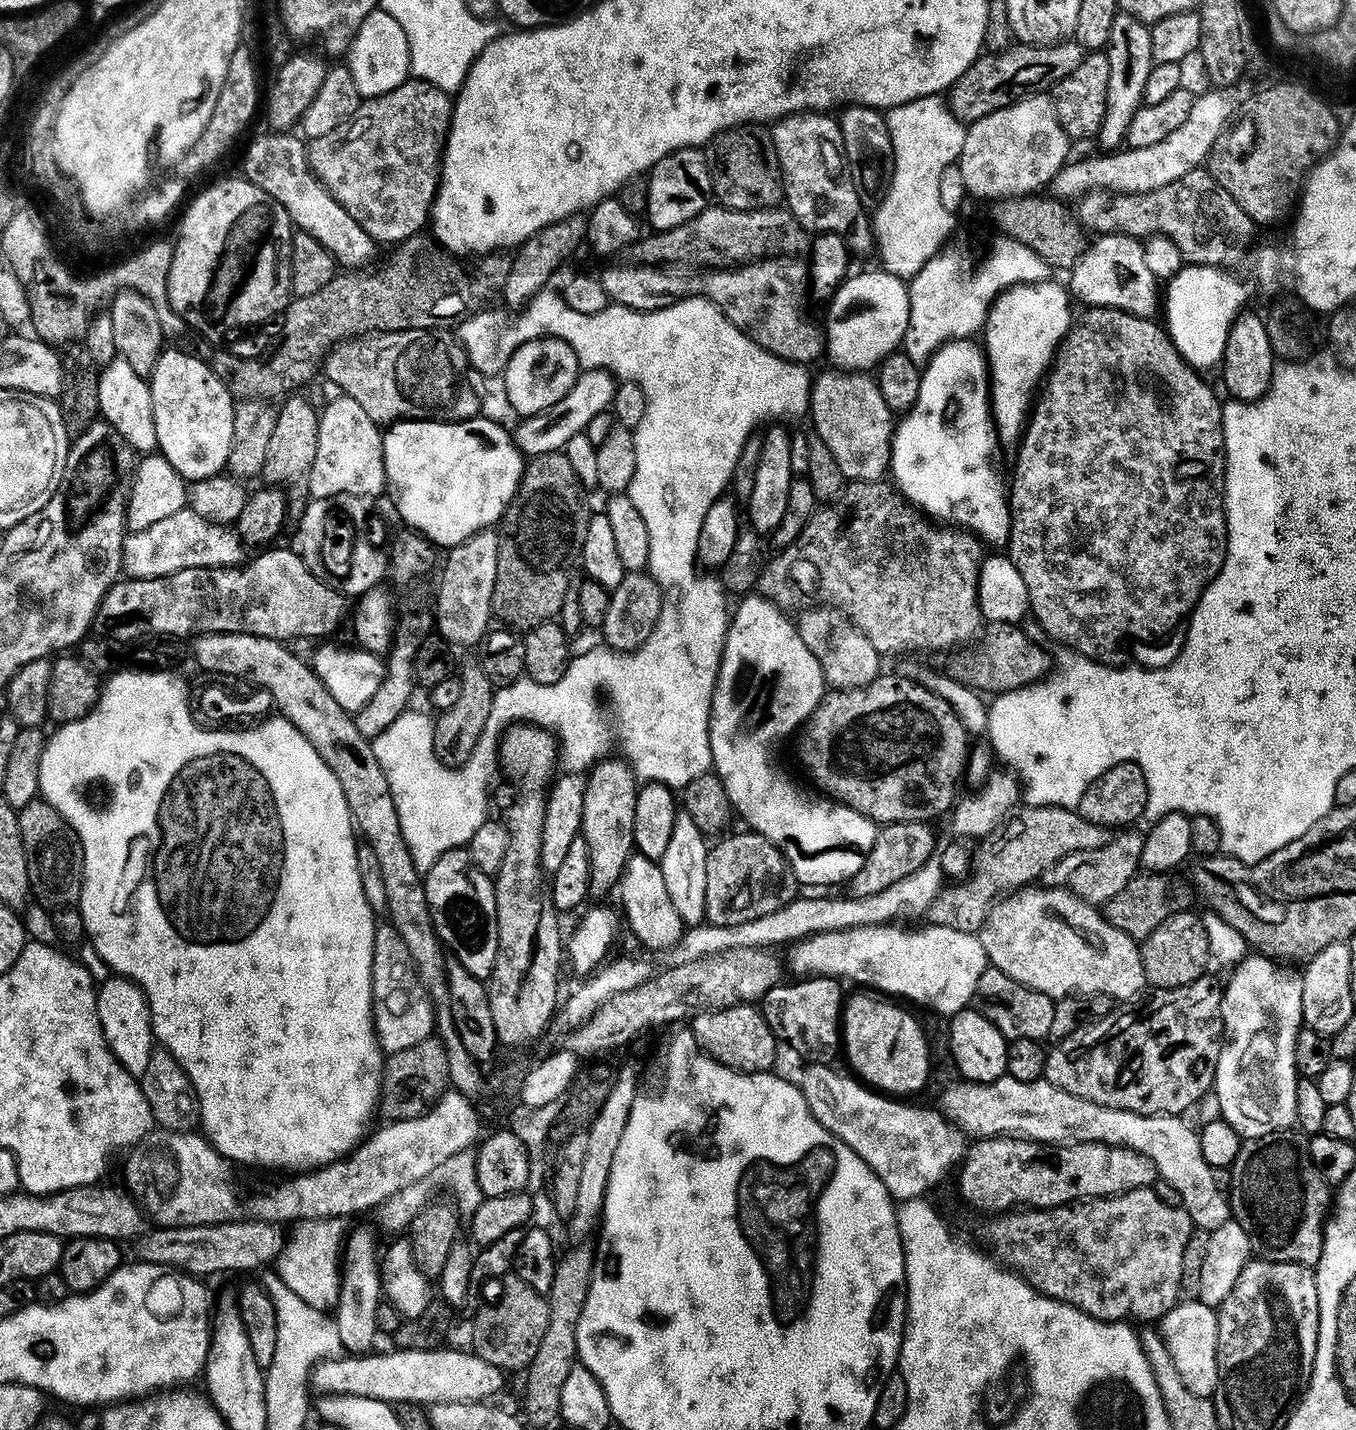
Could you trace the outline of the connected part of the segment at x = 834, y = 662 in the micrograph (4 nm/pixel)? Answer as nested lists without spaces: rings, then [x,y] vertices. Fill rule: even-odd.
[[[813,606],[803,613],[798,620],[798,635],[802,642],[814,654],[814,658],[822,666],[827,687],[832,690],[851,690],[853,688],[869,688],[882,675],[880,660],[882,654],[862,634],[841,609],[831,606]]]

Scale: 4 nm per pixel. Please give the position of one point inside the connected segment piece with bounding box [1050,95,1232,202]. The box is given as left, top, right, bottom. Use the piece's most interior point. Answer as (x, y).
(1140, 170)

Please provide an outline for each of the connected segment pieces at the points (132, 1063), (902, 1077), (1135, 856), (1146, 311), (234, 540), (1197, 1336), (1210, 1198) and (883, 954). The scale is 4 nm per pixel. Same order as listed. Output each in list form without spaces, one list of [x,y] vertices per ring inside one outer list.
[[[127,978],[111,979],[99,985],[96,997],[96,1009],[104,1037],[112,1053],[120,1059],[121,1066],[132,1076],[140,1078],[143,1077],[146,1066],[150,1066],[154,1051],[152,1011],[148,1008],[148,998],[144,995],[143,988],[136,981]]]
[[[856,996],[853,1000],[851,997],[842,1017],[842,1044],[845,1049],[848,1047],[851,1071],[865,1085],[881,1093],[908,1098],[911,1092],[920,1092],[927,1086],[932,1072],[932,1056],[928,1053],[924,1028],[906,1009],[896,1005],[899,1003],[872,996]]]
[[[1124,830],[1110,843],[1098,850],[1080,852],[1064,860],[1064,868],[1060,868],[1060,889],[1068,889],[1081,900],[1093,906],[1106,906],[1138,875],[1142,868],[1144,853],[1144,836],[1136,830]]]
[[[1104,234],[1097,240],[1100,241],[1094,245],[1091,243],[1075,268],[1071,269],[1071,295],[1079,303],[1081,300],[1088,304],[1089,309],[1117,308],[1135,316],[1155,317],[1155,312],[1162,308],[1162,288],[1146,260],[1144,244],[1135,236],[1119,234]]]
[[[185,510],[174,514],[171,518],[158,522],[158,526],[150,526],[150,530],[132,532],[124,544],[124,560],[122,568],[133,580],[160,580],[164,576],[173,576],[182,570],[198,570],[199,568],[234,568],[245,563],[244,548],[240,545],[241,537],[232,533],[231,527],[212,524],[196,512]]]
[[[1199,1302],[1184,1303],[1177,1303],[1176,1307],[1171,1308],[1167,1316],[1163,1317],[1162,1335],[1178,1366],[1178,1372],[1182,1374],[1186,1390],[1190,1390],[1190,1394],[1198,1394],[1198,1398],[1212,1398],[1220,1385],[1220,1317],[1217,1309],[1210,1306]]]
[[[1138,1113],[1114,1114],[1112,1145],[1143,1154],[1156,1165],[1161,1181],[1165,1180],[1180,1195],[1179,1203],[1187,1212],[1193,1225],[1204,1234],[1211,1234],[1233,1219],[1234,1213],[1229,1197],[1216,1181],[1217,1173],[1202,1154],[1197,1129],[1183,1124],[1175,1116],[1140,1116]]]
[[[877,926],[875,928],[852,928],[848,932],[822,932],[819,936],[809,936],[806,940],[801,940],[795,945],[796,948],[792,952],[792,968],[800,978],[835,978],[841,982],[853,980],[856,984],[869,984],[872,989],[880,994],[887,994],[892,998],[900,998],[896,996],[905,996],[908,1000],[913,1000],[916,1004],[925,1004],[928,1008],[933,1008],[936,1012],[941,1012],[945,1018],[957,1016],[958,1013],[965,1011],[969,1007],[968,1004],[977,999],[976,991],[982,982],[982,978],[987,974],[990,967],[990,952],[986,947],[985,941],[979,935],[971,932],[959,932],[953,928],[938,928],[935,926],[927,926],[928,928],[920,928],[917,932],[907,932],[904,928],[896,928],[900,926]]]

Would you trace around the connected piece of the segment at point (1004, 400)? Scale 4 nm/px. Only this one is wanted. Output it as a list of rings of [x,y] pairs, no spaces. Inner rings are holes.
[[[1051,278],[1040,284],[1021,284],[1009,289],[995,303],[988,320],[986,355],[990,365],[991,408],[1001,437],[1021,435],[1020,400],[1026,399],[1028,392],[1039,386],[1040,379],[1047,374],[1048,367],[1060,348],[1060,343],[1062,348],[1069,339],[1074,300],[1065,285],[1063,288],[1055,282]]]

